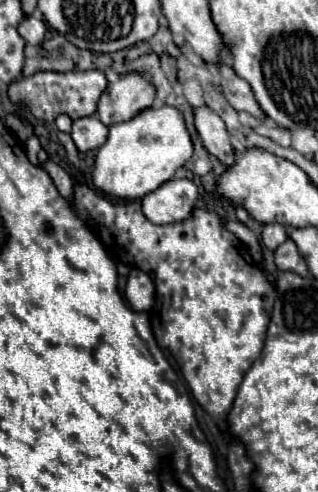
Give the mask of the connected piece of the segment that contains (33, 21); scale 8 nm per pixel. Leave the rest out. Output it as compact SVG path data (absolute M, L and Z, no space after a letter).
M25 16L25 18L21 20L21 24L19 24L17 30L19 30L21 38L23 38L27 44L37 46L37 44L43 42L47 28L45 28L45 22L43 22L41 18L37 18L37 16Z

